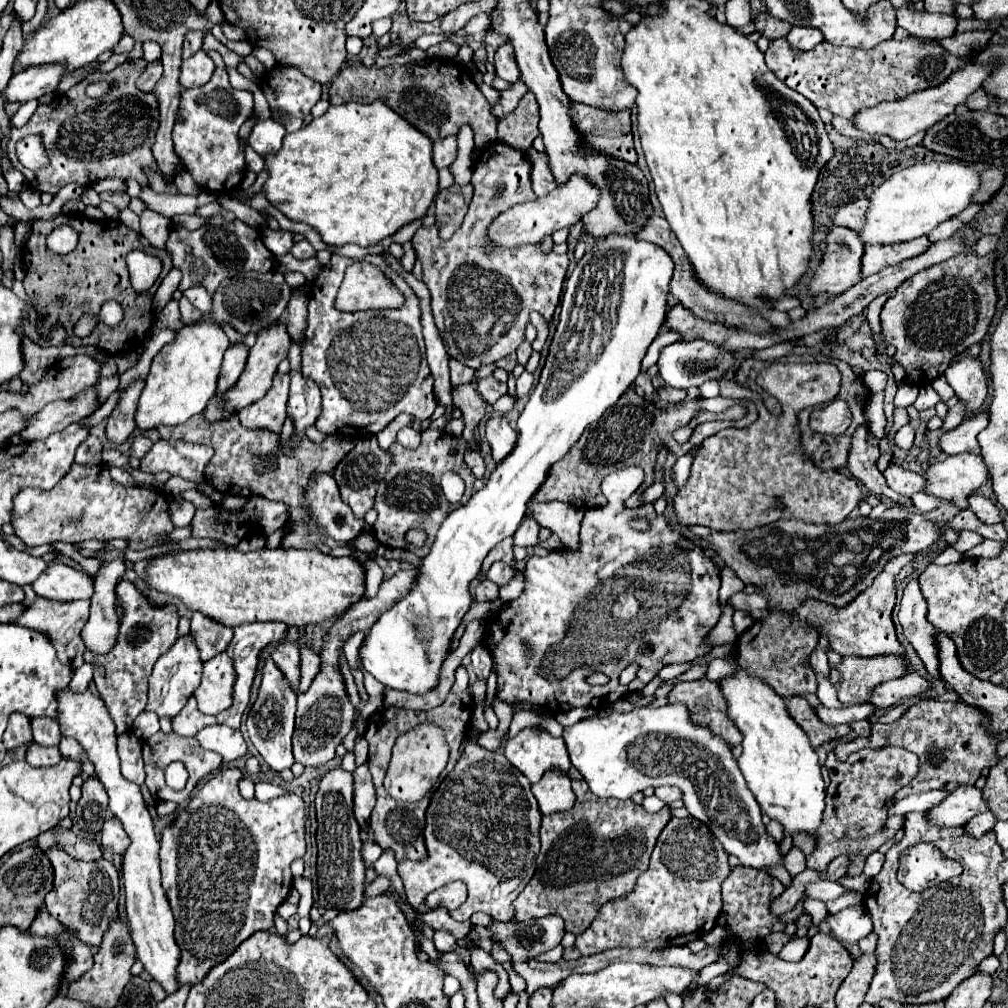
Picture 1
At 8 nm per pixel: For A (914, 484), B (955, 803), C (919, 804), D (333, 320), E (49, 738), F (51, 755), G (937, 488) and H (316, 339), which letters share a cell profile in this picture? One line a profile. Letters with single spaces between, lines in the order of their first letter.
A
B
C
D H
E
F
G

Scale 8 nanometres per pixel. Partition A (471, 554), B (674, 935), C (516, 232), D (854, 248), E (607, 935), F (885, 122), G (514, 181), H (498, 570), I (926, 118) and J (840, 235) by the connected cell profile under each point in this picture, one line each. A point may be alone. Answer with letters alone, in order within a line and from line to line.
A
B E
C
D J
F I
G
H

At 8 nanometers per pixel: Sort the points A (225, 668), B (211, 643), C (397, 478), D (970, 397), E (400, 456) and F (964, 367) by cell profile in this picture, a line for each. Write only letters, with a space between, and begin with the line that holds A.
A
B
C E
D F

